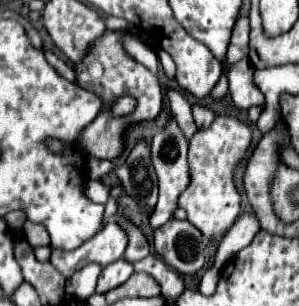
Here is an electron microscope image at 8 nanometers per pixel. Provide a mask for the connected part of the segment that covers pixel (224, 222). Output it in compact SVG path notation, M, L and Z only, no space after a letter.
M217 116L209 128L197 130L191 136L191 150L189 150L189 176L191 182L181 192L177 206L187 212L187 220L201 230L201 234L209 240L219 244L229 228L237 222L241 214L241 192L235 186L235 166L245 158L247 150L251 148L253 132L247 122L231 116Z

